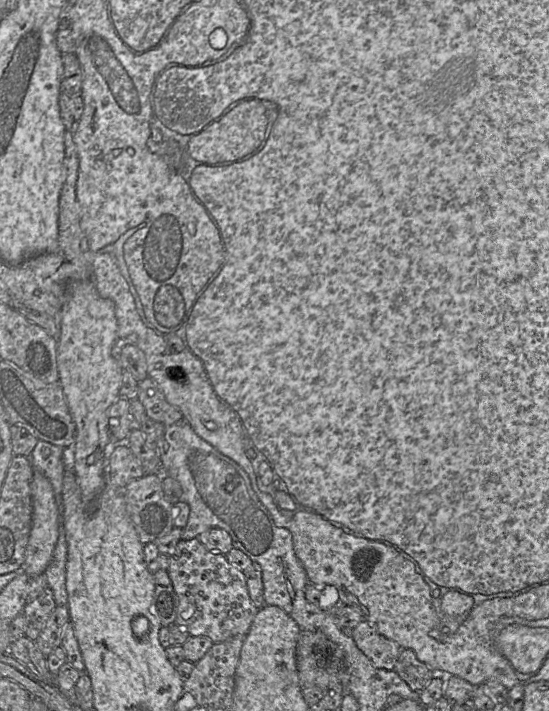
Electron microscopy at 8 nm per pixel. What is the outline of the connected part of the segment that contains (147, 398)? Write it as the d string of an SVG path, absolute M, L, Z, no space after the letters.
M150 377L139 382L138 399L154 422L174 424L183 421L182 413L168 403L158 384Z

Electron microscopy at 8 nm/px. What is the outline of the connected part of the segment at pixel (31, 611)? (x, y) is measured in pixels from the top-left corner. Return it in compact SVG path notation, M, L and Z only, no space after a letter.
M50 588L45 589L34 601L27 603L23 610L23 616L26 620L24 636L36 641L56 607L54 595Z

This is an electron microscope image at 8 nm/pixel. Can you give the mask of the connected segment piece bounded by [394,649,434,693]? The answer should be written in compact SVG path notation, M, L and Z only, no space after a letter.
M402 649L394 671L413 691L418 693L422 692L434 678L434 672L418 660L415 652L411 649Z

